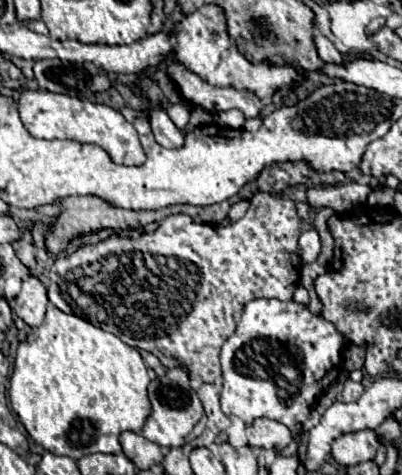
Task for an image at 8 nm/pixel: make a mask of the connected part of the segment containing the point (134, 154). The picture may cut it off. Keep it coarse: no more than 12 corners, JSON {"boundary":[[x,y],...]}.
{"boundary":[[22,91],[38,139],[102,147],[116,165],[146,163],[120,111],[50,91]]}

